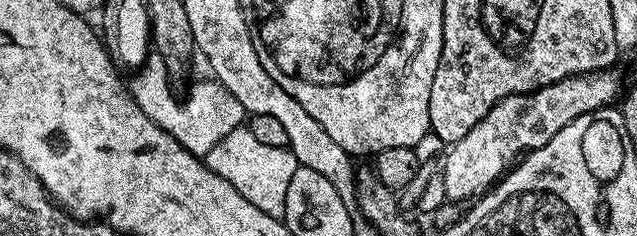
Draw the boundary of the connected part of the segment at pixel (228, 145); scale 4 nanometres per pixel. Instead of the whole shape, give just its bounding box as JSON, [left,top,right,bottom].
[205,126,301,218]

